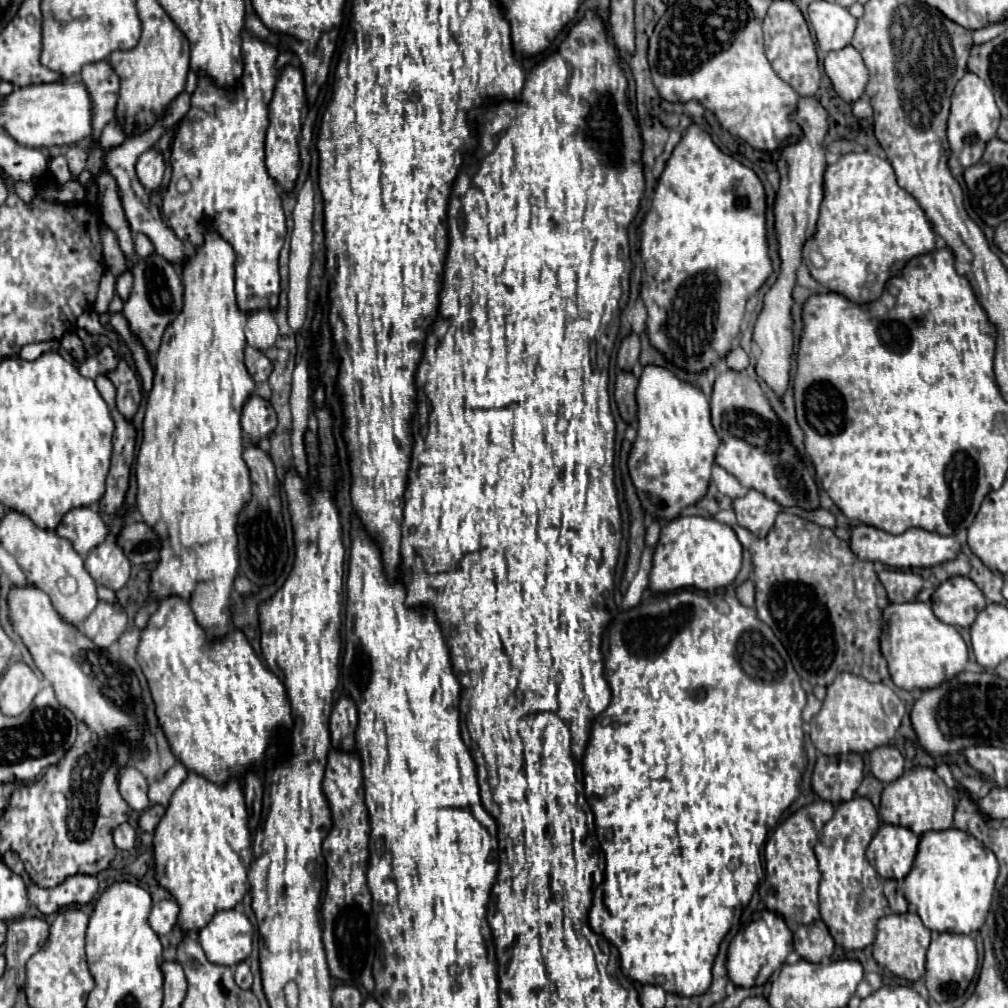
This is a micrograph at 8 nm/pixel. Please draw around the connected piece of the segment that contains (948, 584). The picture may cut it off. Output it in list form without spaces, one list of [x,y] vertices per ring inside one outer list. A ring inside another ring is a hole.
[[[964,576],[948,578],[932,596],[932,610],[944,624],[970,628],[987,603],[982,590]]]

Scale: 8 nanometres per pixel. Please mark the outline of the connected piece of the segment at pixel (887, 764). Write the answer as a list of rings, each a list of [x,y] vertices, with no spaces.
[[[882,746],[870,752],[870,770],[882,782],[890,784],[904,772],[904,758],[894,746]]]

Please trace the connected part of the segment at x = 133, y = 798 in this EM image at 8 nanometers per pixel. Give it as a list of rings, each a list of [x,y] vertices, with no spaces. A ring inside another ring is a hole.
[[[132,764],[120,772],[118,784],[122,798],[130,804],[130,808],[134,808],[136,812],[144,812],[150,806],[148,782]]]

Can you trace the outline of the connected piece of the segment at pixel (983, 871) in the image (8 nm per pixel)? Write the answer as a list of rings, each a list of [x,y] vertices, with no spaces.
[[[948,828],[922,834],[914,868],[904,878],[902,892],[908,904],[914,904],[926,928],[934,932],[970,934],[980,930],[986,920],[996,878],[996,856],[980,840],[974,840],[974,836],[958,828]]]

